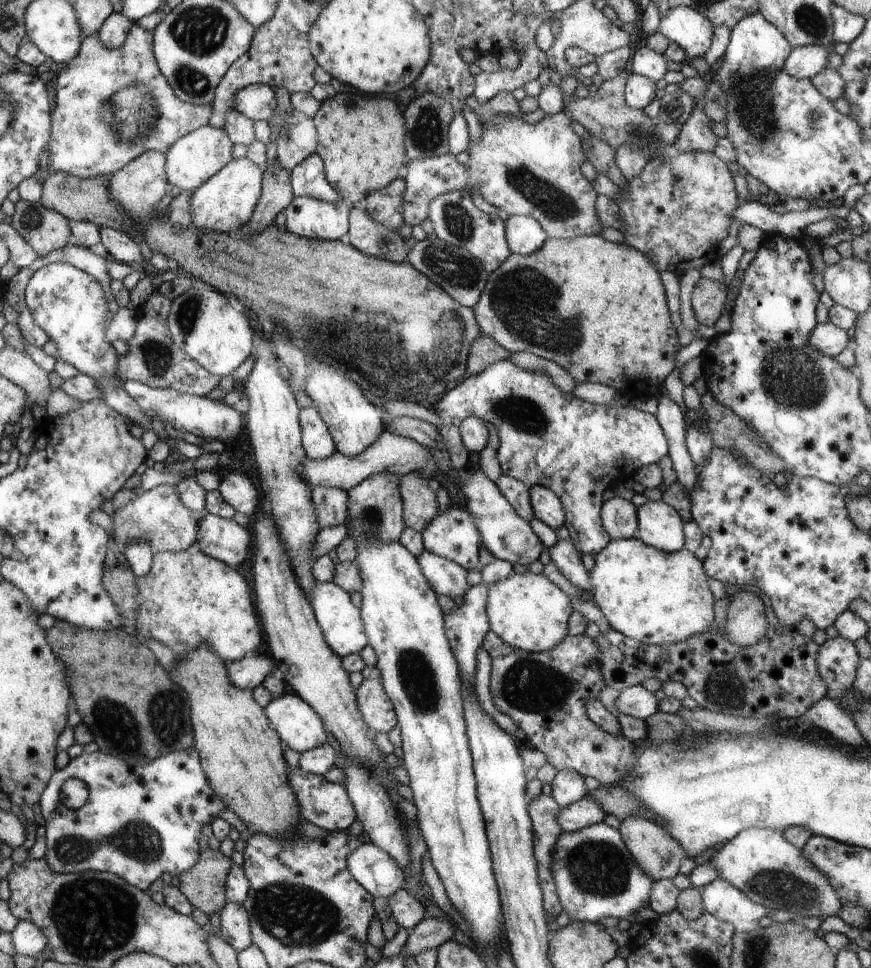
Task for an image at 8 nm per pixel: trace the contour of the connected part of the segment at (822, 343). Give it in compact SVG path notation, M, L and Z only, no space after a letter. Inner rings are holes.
M830 322L818 323L809 336L809 344L824 356L835 357L848 345L851 333Z

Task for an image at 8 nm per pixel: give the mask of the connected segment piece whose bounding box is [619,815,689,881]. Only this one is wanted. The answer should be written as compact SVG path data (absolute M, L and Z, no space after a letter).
M640 815L627 816L619 827L623 840L639 864L651 877L658 881L661 878L674 878L679 874L684 858L688 858L688 851L670 833L655 821Z

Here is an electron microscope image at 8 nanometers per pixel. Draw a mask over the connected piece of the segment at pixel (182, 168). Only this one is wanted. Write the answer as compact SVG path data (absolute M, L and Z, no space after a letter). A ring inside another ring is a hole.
M208 124L189 132L164 152L167 158L167 181L184 192L192 193L230 163L232 148L234 144L222 127L212 127Z

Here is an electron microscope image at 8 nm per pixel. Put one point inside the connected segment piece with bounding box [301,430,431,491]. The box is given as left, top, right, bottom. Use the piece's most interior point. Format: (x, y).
(393, 454)

